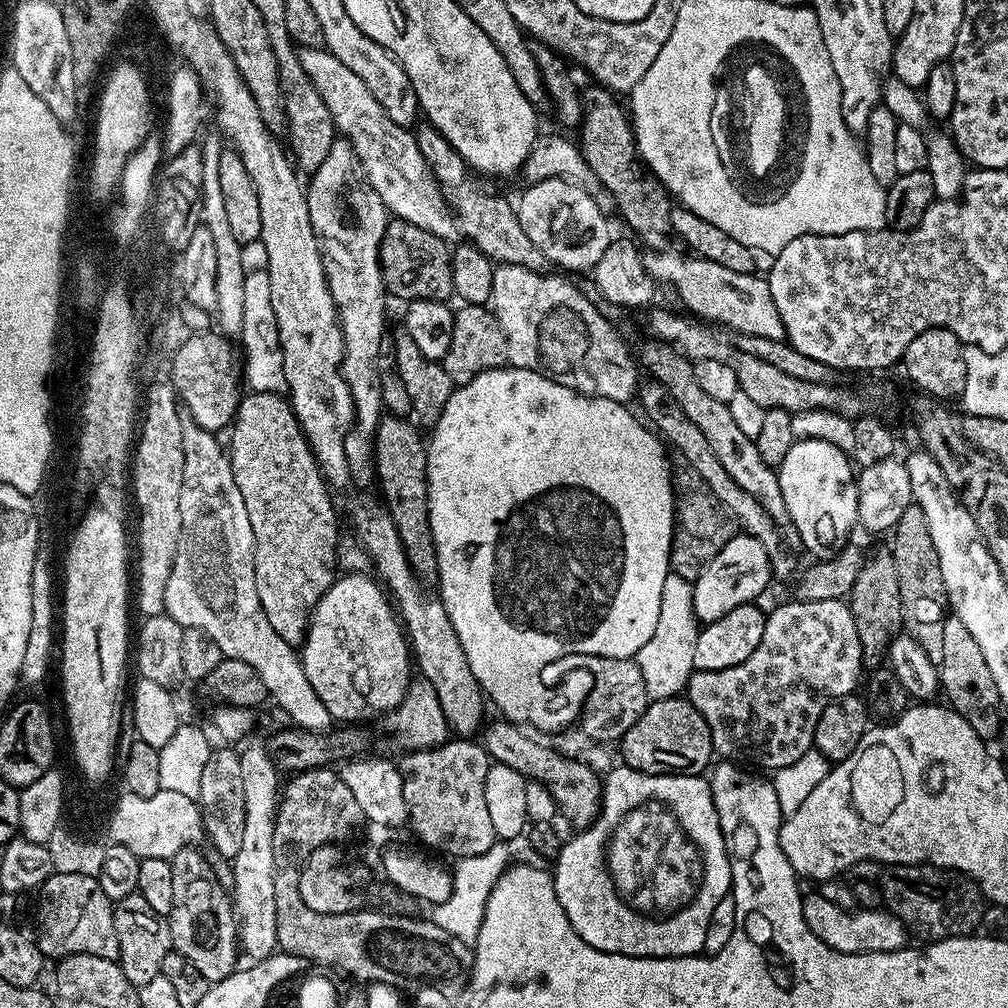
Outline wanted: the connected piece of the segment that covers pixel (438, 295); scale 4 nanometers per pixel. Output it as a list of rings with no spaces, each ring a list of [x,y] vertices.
[[[389,219],[380,243],[380,269],[387,295],[397,296],[403,302],[447,301],[453,295],[449,241],[430,234],[430,230],[422,230],[422,226],[414,226],[405,220]]]

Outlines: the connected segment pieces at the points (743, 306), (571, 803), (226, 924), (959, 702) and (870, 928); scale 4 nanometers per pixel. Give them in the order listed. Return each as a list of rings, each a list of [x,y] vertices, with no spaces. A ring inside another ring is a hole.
[[[645,251],[644,265],[653,281],[669,284],[676,291],[677,298],[693,312],[693,317],[716,326],[725,324],[725,329],[733,332],[758,334],[758,338],[785,339],[784,323],[774,306],[774,298],[770,298],[770,286],[763,275],[738,274],[726,270],[726,266],[718,266],[718,262],[702,260],[692,254],[679,256],[672,251]]]
[[[496,718],[490,724],[482,732],[482,743],[489,757],[495,763],[518,770],[529,781],[536,781],[544,786],[553,796],[559,815],[564,815],[573,824],[573,829],[583,830],[589,827],[595,820],[596,813],[600,811],[602,780],[598,773],[583,759],[567,760],[562,753],[523,736],[520,733],[523,731],[517,725],[503,718]]]
[[[189,846],[178,850],[178,854],[174,854],[171,858],[174,870],[174,906],[168,916],[168,925],[172,935],[173,949],[182,953],[186,958],[190,958],[191,964],[200,971],[202,978],[206,978],[209,985],[214,985],[222,978],[229,976],[231,972],[237,971],[238,968],[238,963],[236,964],[236,952],[238,954],[237,915],[229,889],[216,877],[213,861],[208,861],[199,852],[200,850],[199,847]]]
[[[951,614],[945,615],[942,626],[942,658],[938,665],[940,674],[940,688],[943,699],[978,734],[985,742],[992,742],[992,739],[1000,732],[1000,720],[996,717],[998,709],[998,690],[994,686],[994,678],[990,676],[990,666],[986,666],[986,658],[982,656],[982,650],[978,642],[974,642],[970,630],[960,619]]]
[[[819,894],[804,896],[802,918],[826,946],[842,954],[870,954],[871,952],[896,952],[909,943],[910,933],[896,916],[887,910],[860,908],[849,910],[826,902]]]

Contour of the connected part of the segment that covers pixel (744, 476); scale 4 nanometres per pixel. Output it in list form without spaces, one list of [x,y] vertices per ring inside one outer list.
[[[648,343],[652,344],[646,345],[641,352],[638,352],[639,363],[643,365],[646,372],[646,367],[648,367],[650,374],[648,376],[665,387],[674,401],[682,406],[686,417],[702,430],[703,437],[709,442],[710,450],[714,452],[715,457],[726,470],[726,474],[737,483],[737,486],[750,494],[751,498],[756,499],[777,526],[787,525],[790,517],[786,510],[786,498],[782,498],[782,486],[777,469],[771,464],[762,462],[762,454],[758,454],[756,441],[742,434],[742,430],[730,414],[728,405],[704,393],[701,384],[698,383],[698,378],[694,378],[693,361],[686,359],[682,353],[674,351],[668,344]]]

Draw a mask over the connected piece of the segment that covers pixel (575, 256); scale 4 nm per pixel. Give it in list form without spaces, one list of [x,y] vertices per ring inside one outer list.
[[[552,179],[527,185],[520,201],[515,201],[516,221],[526,230],[530,242],[542,250],[545,261],[569,268],[572,272],[584,272],[596,267],[598,258],[606,254],[610,242],[609,217],[600,212],[586,190],[568,180]]]

